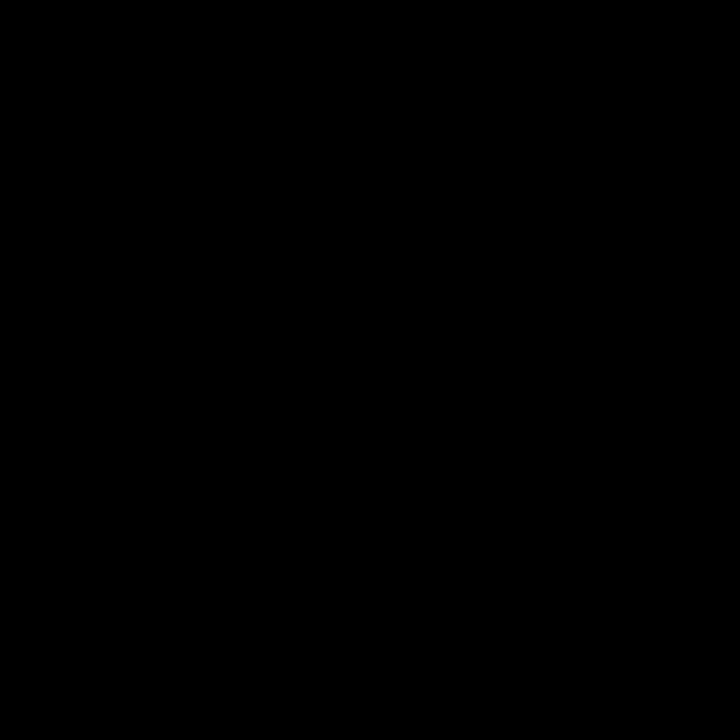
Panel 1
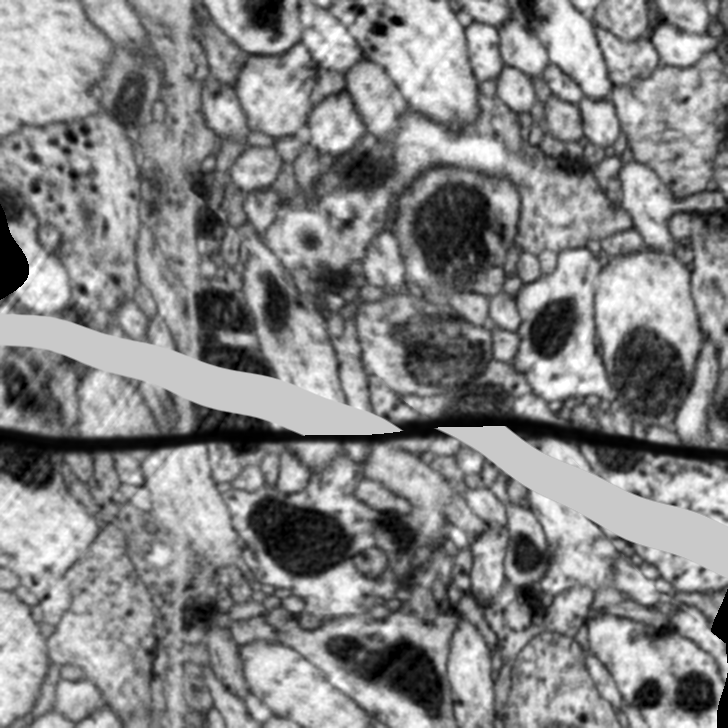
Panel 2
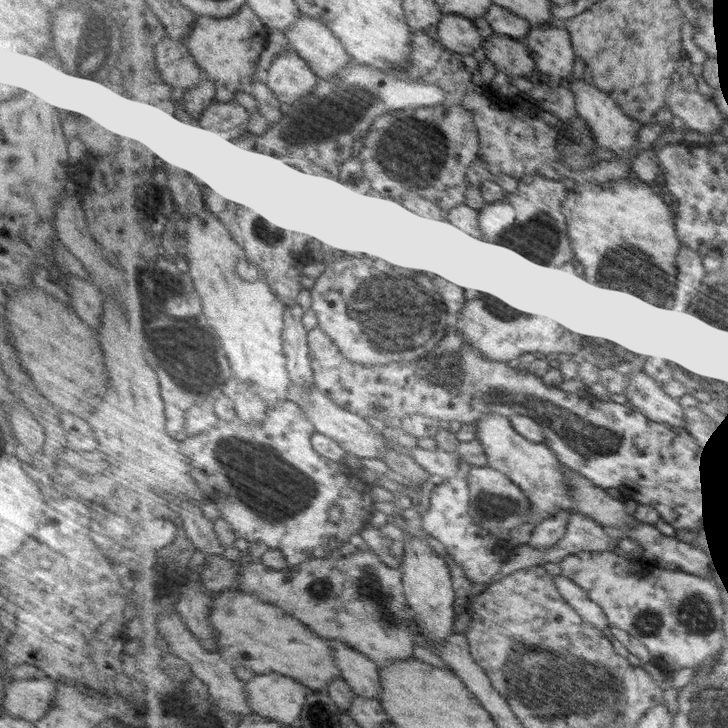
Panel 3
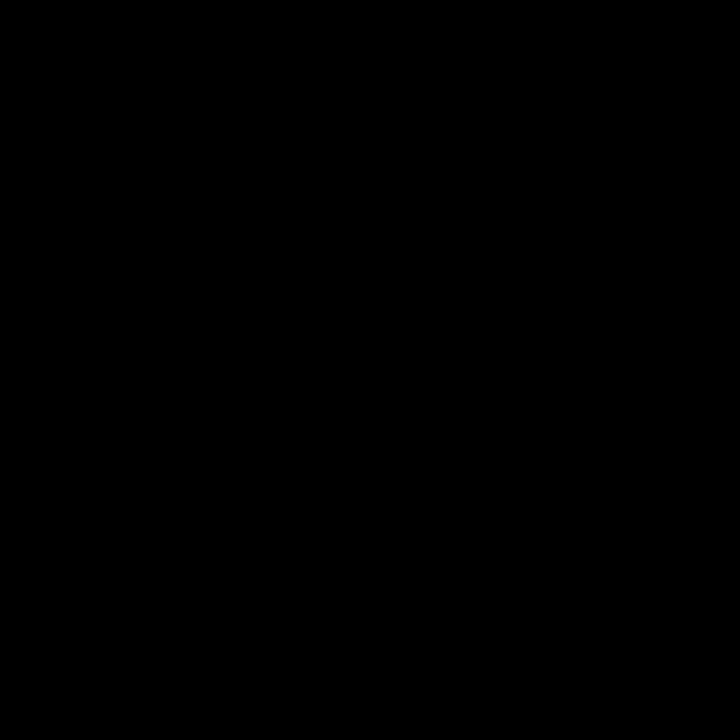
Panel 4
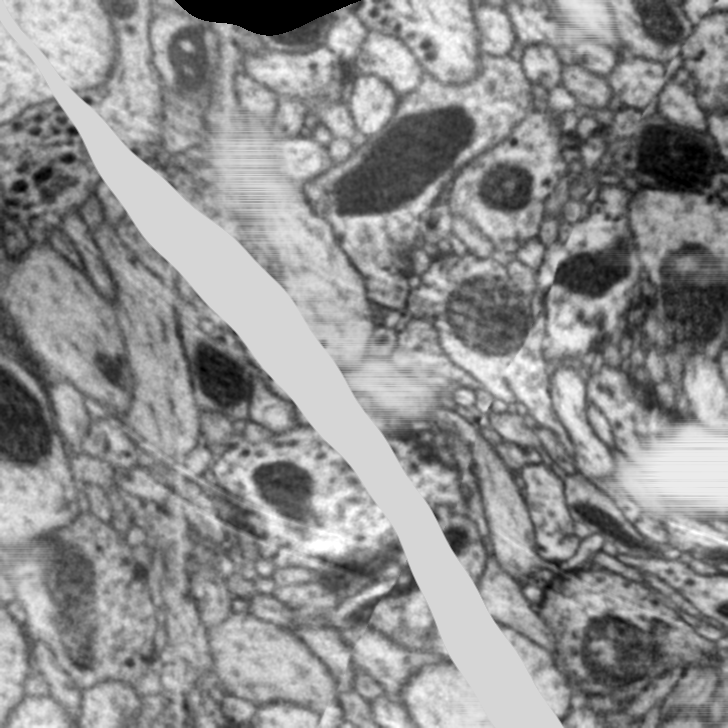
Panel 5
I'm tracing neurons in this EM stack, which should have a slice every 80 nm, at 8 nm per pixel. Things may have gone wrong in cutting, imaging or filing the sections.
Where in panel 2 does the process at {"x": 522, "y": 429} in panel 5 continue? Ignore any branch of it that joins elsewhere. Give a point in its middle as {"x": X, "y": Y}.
{"x": 486, "y": 506}

